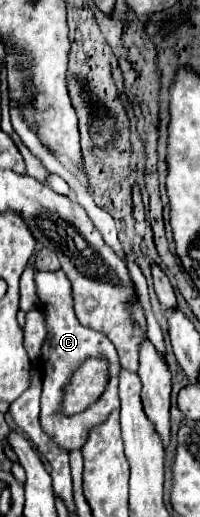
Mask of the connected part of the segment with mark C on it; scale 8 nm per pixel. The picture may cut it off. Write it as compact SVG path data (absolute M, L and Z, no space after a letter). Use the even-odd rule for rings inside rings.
M58 270L58 272L36 272L34 274L34 282L36 282L36 294L38 294L38 302L40 302L40 310L44 316L44 324L48 330L48 336L42 344L42 354L40 354L40 362L42 362L42 382L44 382L44 390L42 390L42 412L40 412L40 426L42 430L66 452L72 450L80 450L86 440L88 434L94 426L100 426L110 412L120 408L120 400L118 400L118 354L116 348L112 346L112 342L108 338L104 338L104 334L94 332L90 328L84 328L76 314L74 314L74 298L72 298L72 284L68 280L68 276ZM88 358L106 358L108 362L108 384L104 388L104 392L100 394L98 402L92 402L86 410L74 414L74 416L66 416L62 412L62 404L64 404L64 390L72 378L72 374L84 364L84 360Z

